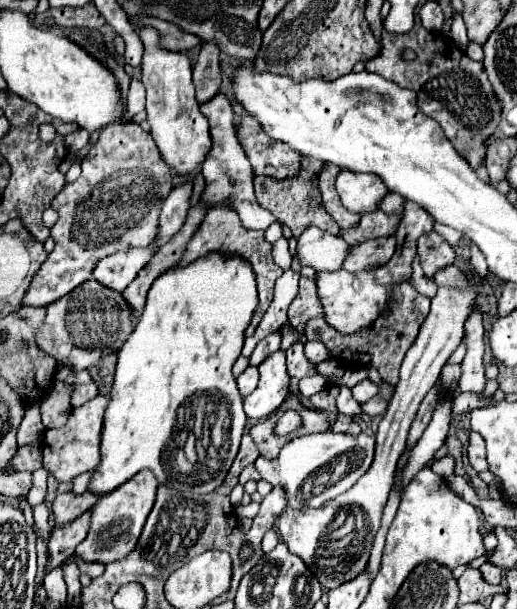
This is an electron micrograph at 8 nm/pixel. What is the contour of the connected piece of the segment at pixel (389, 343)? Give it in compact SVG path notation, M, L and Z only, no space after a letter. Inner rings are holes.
M408 281L406 283L394 283L394 287L396 289L392 291L394 295L388 303L388 309L382 309L380 317L372 325L362 327L356 333L342 335L334 327L330 327L322 317L314 317L306 323L306 329L304 329L306 339L308 341L322 341L328 347L330 357L338 359L342 365L348 365L348 361L354 361L358 365L370 365L380 373L380 377L386 383L396 385L402 359L404 359L406 351L410 349L410 345L414 343L418 329L429 313L431 299L420 295Z

